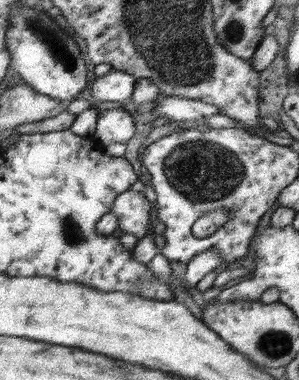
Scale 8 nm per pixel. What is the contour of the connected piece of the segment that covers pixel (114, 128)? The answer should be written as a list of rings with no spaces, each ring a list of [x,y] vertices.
[[[122,108],[107,109],[97,115],[95,136],[101,145],[125,143],[134,136],[135,124],[132,115]]]

